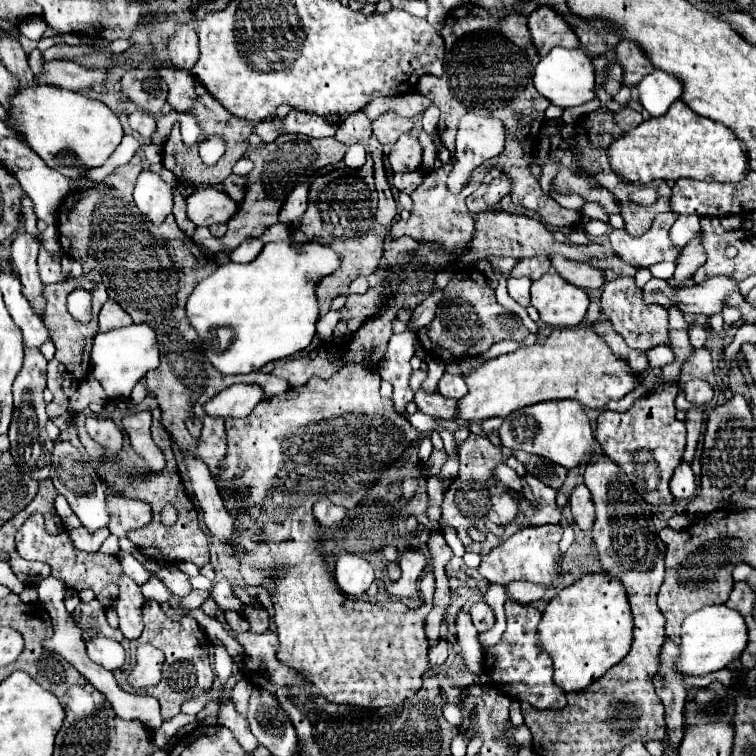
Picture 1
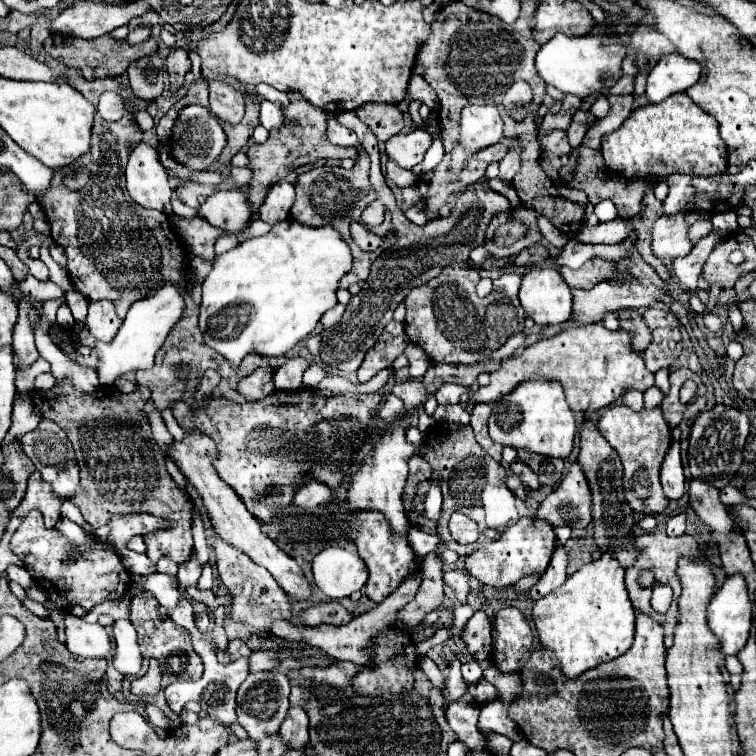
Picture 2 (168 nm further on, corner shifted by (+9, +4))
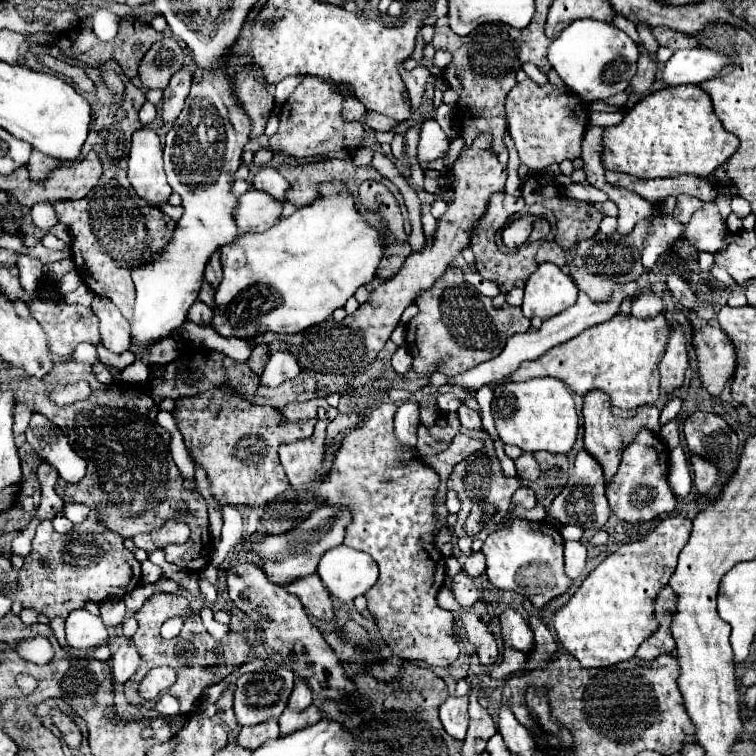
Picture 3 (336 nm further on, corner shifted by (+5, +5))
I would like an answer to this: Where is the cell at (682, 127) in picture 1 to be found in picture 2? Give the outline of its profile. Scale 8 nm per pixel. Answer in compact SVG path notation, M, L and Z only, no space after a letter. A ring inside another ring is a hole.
M675 93L659 105L645 105L635 109L617 131L601 139L601 147L607 169L623 179L641 179L641 177L665 179L671 173L711 177L727 171L727 145L719 137L717 119L711 117L709 113L703 113L701 107L697 107L685 93Z

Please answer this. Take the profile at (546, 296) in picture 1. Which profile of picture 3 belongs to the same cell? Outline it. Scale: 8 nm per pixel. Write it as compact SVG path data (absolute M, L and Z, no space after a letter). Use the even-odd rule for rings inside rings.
M541 264L527 280L525 298L521 304L523 316L539 316L543 320L567 310L577 302L577 286L569 274L555 264Z

